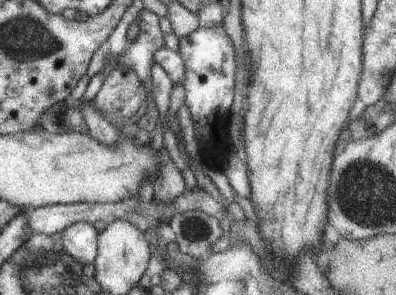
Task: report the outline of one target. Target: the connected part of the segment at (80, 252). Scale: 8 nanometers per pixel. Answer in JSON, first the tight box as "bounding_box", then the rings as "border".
{"bounding_box":[58,221,98,265],"border":[[[81,221],[72,224],[58,238],[59,247],[77,262],[84,265],[95,261],[98,233],[91,223]]]}

